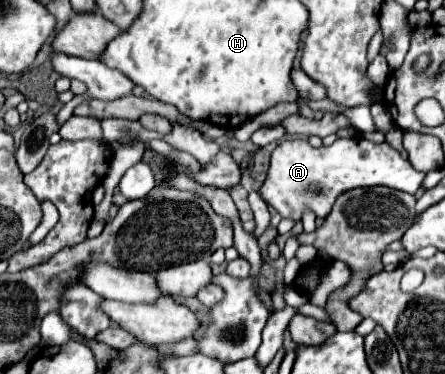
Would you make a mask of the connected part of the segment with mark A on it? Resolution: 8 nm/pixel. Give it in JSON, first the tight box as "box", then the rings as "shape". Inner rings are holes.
{"box":[260,138,426,220],"shape":[[[338,138],[332,146],[310,146],[308,140],[286,140],[272,152],[266,182],[260,196],[280,212],[282,218],[300,220],[302,210],[310,208],[318,218],[326,218],[338,194],[358,186],[388,186],[416,194],[426,174],[414,170],[390,144],[374,144],[366,138]]]}

